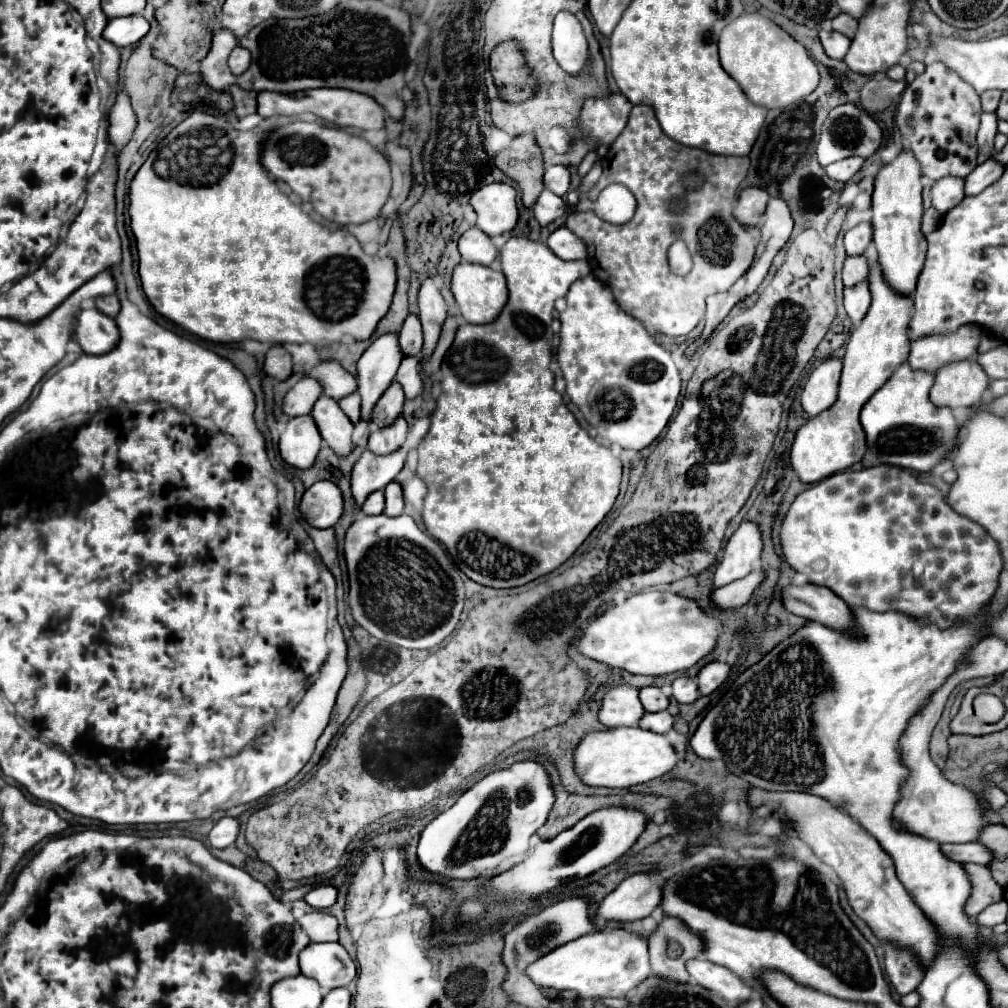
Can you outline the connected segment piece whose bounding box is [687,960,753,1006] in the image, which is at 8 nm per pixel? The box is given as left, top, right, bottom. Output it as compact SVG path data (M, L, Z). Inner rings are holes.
M691 960L687 962L687 972L691 974L691 980L695 984L719 994L733 1006L751 1000L753 990L749 988L749 984L745 984L741 978L737 978L723 966L717 966L709 960Z

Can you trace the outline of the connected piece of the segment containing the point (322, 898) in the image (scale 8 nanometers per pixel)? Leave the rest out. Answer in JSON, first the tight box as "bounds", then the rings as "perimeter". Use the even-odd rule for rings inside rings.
{"bounds":[305,884,337,910],"perimeter":[[[323,884],[323,886],[315,886],[311,892],[307,892],[305,902],[311,904],[313,908],[321,910],[321,908],[329,908],[337,898],[337,888]]]}

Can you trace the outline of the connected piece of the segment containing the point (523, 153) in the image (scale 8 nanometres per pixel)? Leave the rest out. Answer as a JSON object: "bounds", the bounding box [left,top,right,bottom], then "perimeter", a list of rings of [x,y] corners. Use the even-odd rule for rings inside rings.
{"bounds":[495,136,543,208],"perimeter":[[[517,136],[507,150],[497,154],[495,164],[511,180],[515,180],[519,184],[519,188],[523,190],[523,204],[527,208],[531,208],[535,204],[535,200],[539,198],[539,194],[543,192],[543,158],[541,158],[541,148],[537,146],[537,142],[531,136]]]}

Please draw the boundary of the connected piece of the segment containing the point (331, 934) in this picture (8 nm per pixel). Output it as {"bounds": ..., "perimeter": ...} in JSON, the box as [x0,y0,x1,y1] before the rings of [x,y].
{"bounds":[297,912,337,942],"perimeter":[[[311,912],[297,920],[311,942],[337,942],[337,918],[327,912]]]}

